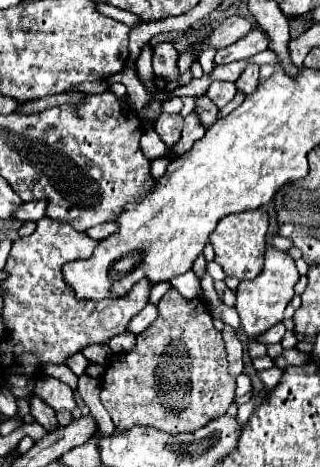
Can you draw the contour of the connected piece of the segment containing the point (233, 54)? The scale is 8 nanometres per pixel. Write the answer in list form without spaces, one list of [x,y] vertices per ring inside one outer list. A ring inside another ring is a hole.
[[[253,29],[249,35],[245,35],[237,43],[219,49],[215,55],[215,63],[233,63],[239,59],[249,59],[249,57],[265,51],[269,47],[269,41],[271,39],[267,39],[267,33]]]

